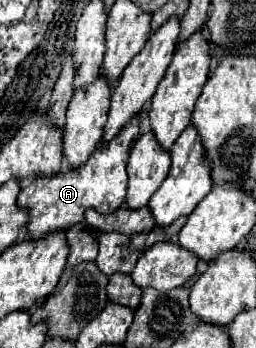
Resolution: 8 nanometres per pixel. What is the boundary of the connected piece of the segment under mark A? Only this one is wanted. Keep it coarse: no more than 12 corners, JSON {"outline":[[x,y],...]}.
{"outline":[[134,118],[86,166],[36,178],[16,204],[28,238],[66,232],[126,196]]}

